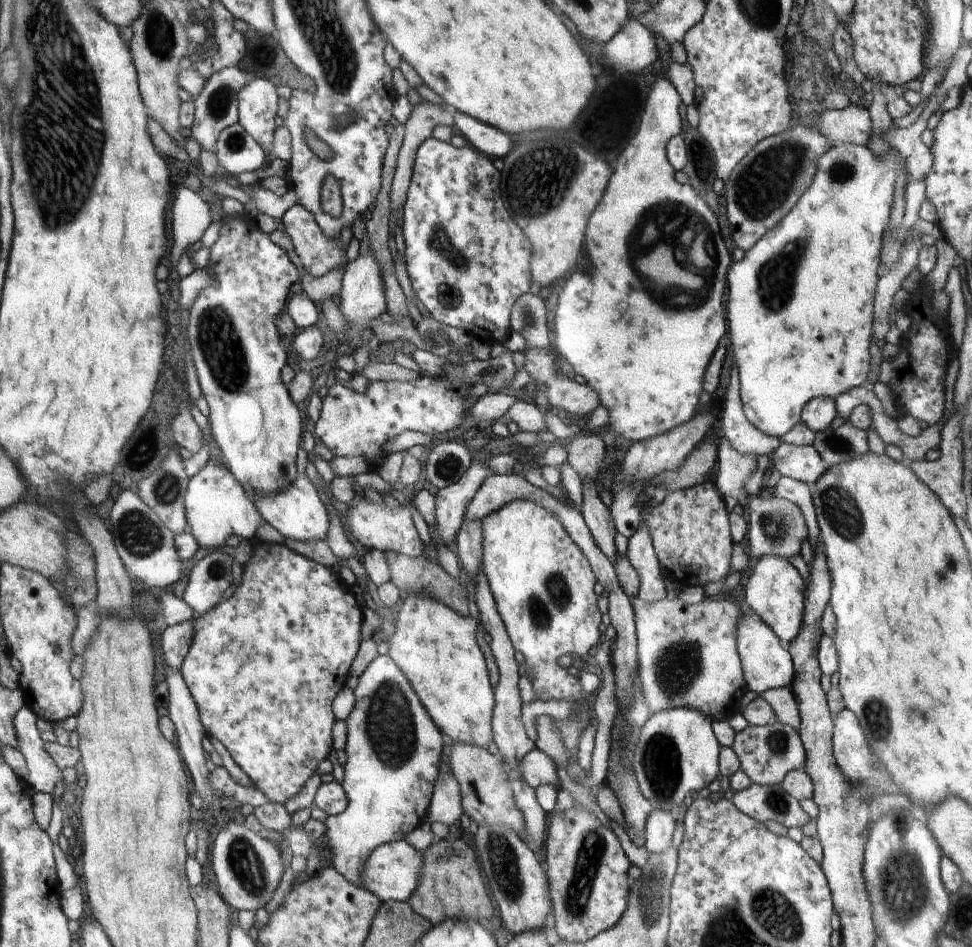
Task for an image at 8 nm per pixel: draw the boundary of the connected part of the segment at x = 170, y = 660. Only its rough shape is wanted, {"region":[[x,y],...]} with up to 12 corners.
{"region":[[194,621],[162,632],[163,659],[181,670],[190,655]]}

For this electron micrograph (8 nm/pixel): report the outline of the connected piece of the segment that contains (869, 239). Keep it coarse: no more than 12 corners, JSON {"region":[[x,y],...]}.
{"region":[[832,146],[730,268],[746,419],[863,387],[901,164]]}

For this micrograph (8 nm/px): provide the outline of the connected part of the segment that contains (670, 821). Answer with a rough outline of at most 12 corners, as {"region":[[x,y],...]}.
{"region":[[660,808],[648,814],[643,834],[649,853],[671,846],[675,819]]}

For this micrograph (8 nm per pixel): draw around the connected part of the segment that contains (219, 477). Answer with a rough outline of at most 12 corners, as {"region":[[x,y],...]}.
{"region":[[226,460],[192,478],[190,530],[210,552],[264,523]]}

